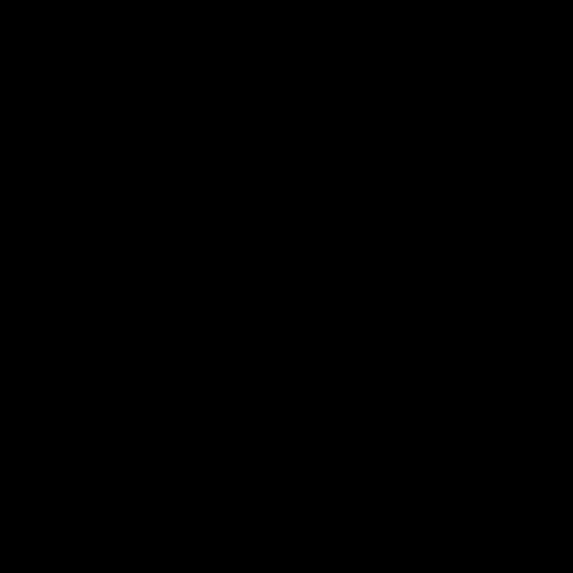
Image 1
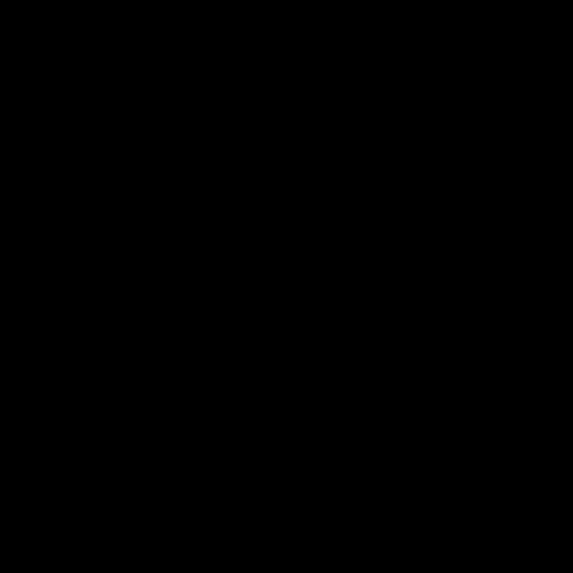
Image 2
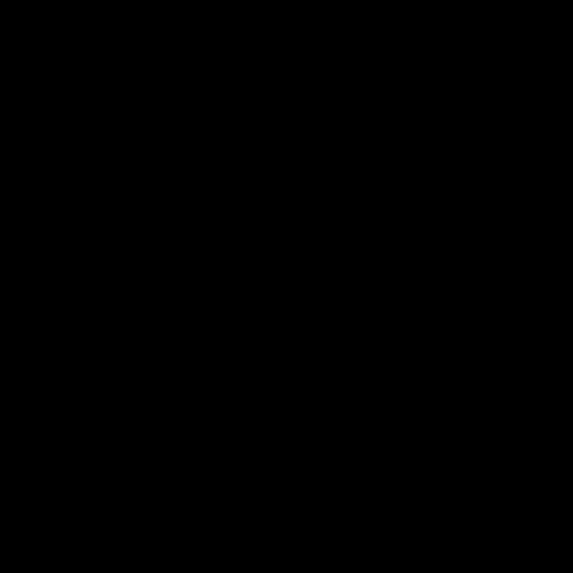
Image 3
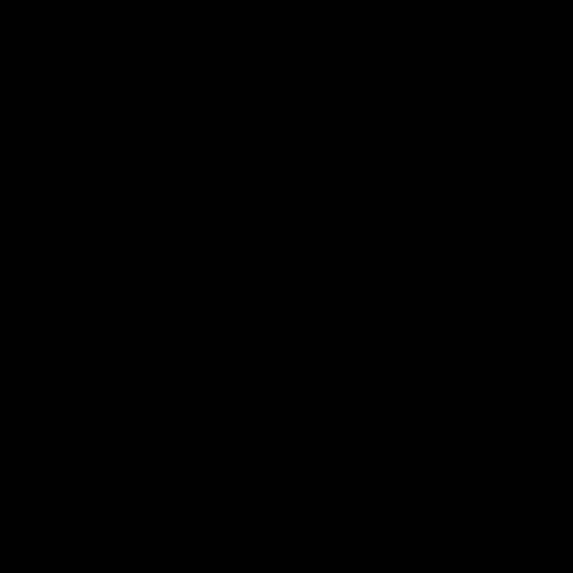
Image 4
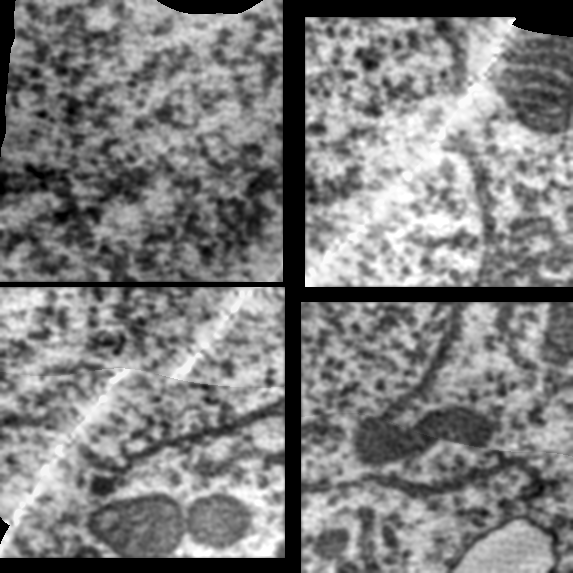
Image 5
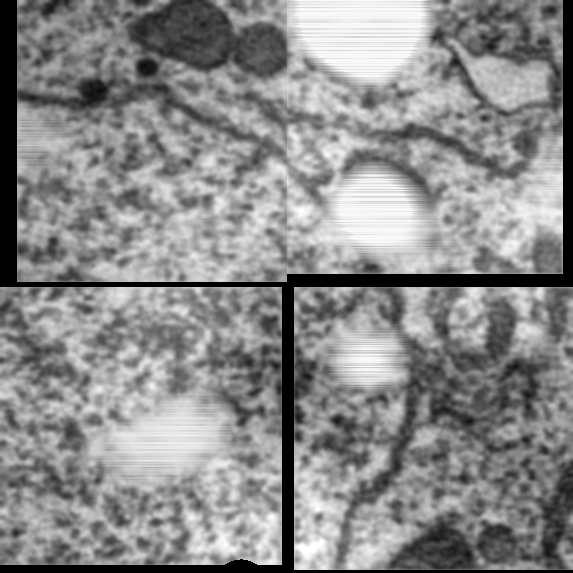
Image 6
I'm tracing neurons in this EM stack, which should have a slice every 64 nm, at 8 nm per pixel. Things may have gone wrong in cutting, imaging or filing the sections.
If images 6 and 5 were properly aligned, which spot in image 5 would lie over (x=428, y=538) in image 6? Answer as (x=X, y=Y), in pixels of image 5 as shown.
(x=526, y=105)

